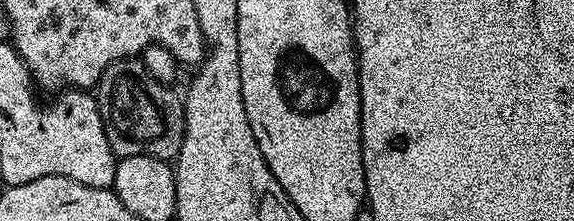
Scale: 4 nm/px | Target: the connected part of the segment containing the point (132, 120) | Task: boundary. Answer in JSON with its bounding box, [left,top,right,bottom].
[96,59,186,162]

